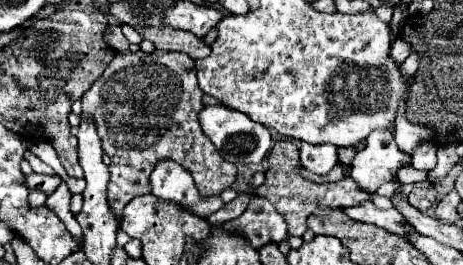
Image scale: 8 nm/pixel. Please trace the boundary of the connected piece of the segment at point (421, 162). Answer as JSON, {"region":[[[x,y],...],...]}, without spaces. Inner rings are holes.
{"region":[[[423,143],[419,147],[415,147],[415,151],[411,151],[411,165],[415,169],[425,169],[425,171],[431,171],[435,165],[437,165],[437,147],[433,143]]]}

